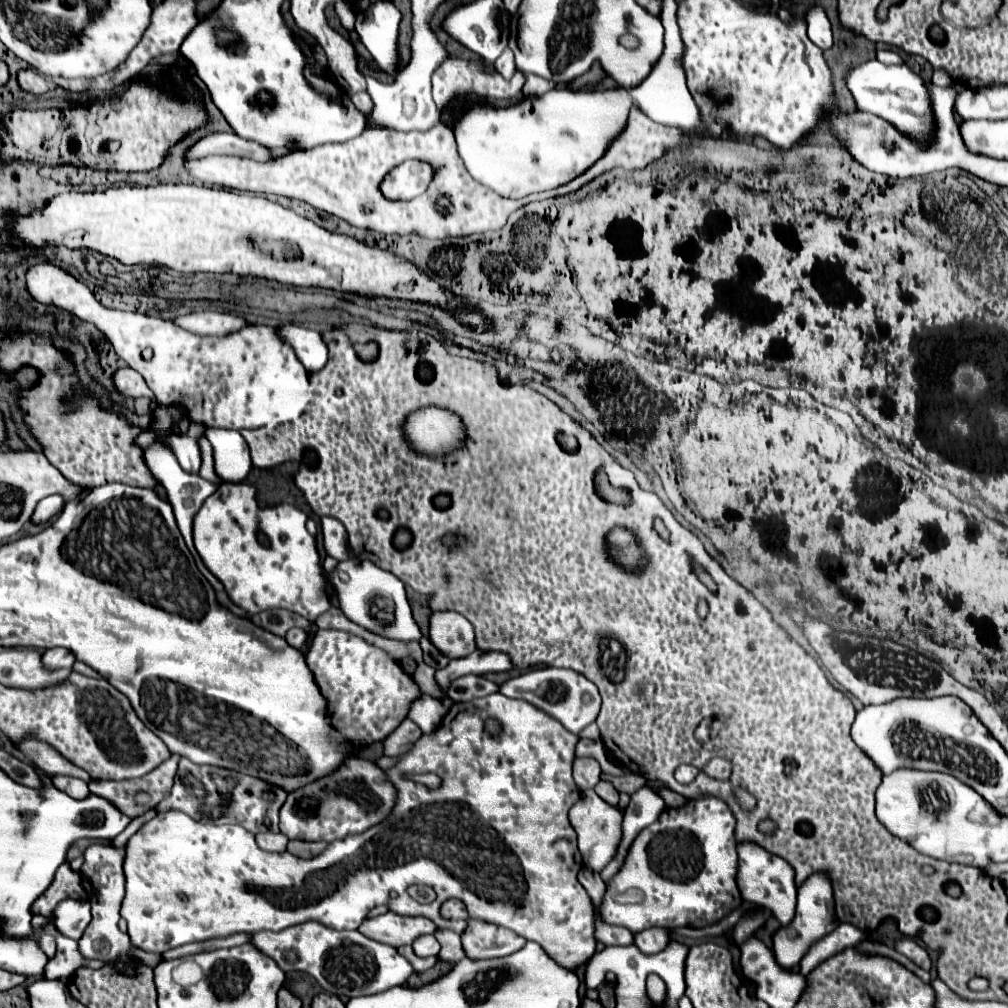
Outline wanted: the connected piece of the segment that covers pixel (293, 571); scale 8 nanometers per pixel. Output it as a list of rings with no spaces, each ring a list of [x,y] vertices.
[[[220,484],[220,488],[202,504],[194,518],[194,546],[208,570],[220,578],[234,604],[238,604],[250,614],[262,612],[266,608],[286,608],[314,622],[320,614],[330,608],[330,602],[324,594],[324,576],[320,570],[316,540],[306,530],[306,514],[294,508],[292,504],[260,508],[256,502],[256,490],[250,484]]]

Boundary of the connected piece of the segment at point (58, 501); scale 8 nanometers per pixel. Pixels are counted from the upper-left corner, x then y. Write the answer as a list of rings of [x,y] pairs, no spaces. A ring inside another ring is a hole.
[[[52,494],[48,498],[42,498],[30,518],[32,524],[44,524],[48,522],[52,516],[60,514],[60,510],[64,508],[64,498],[60,494]]]

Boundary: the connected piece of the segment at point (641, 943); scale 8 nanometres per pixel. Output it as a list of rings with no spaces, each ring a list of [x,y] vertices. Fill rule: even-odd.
[[[650,928],[634,934],[634,944],[642,954],[658,954],[662,948],[666,948],[668,940],[670,940],[670,934],[668,930],[662,930],[662,928]],[[654,932],[658,932],[658,936]]]

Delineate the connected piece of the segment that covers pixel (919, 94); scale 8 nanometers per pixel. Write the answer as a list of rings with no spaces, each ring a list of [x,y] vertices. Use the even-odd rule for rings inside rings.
[[[878,60],[864,62],[850,70],[846,84],[860,110],[890,122],[900,134],[910,138],[918,150],[926,150],[936,140],[936,118],[932,110],[932,98],[926,80],[908,68],[908,64],[886,66]]]

